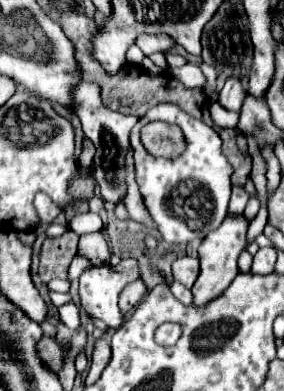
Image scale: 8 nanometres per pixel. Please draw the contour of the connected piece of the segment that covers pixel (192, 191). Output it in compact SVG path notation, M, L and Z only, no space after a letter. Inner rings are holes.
M158 104L150 108L130 134L134 160L136 160L136 182L140 186L140 194L146 202L146 208L152 220L158 224L162 238L170 244L188 244L192 240L202 240L208 232L216 230L220 222L226 218L226 204L230 200L230 174L232 166L222 156L222 139L214 128L188 116L178 106ZM152 120L178 124L186 136L186 150L176 160L154 158L144 144L140 142L140 128Z

